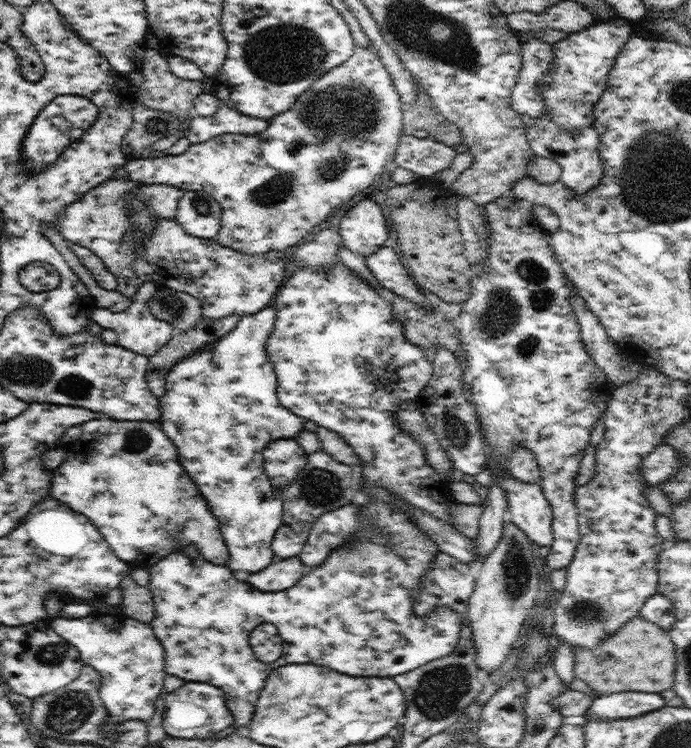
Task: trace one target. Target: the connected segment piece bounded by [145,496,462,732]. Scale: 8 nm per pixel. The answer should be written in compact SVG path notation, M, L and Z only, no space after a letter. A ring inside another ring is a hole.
M359 496L360 499L360 514L364 518L364 526L374 526L371 528L360 528L357 534L353 535L353 538L347 540L347 542L341 543L336 548L330 551L330 555L324 559L324 562L314 567L314 569L308 570L300 581L296 582L296 586L290 586L288 590L282 590L282 592L262 592L262 590L256 590L252 586L248 586L246 582L240 582L232 576L232 572L226 568L226 566L214 566L210 562L204 562L202 558L196 558L196 560L190 560L182 548L174 552L170 552L168 556L160 559L160 561L154 563L154 565L148 567L150 574L150 583L145 593L153 597L154 600L154 619L150 621L150 625L153 628L154 634L158 637L158 640L162 643L165 652L165 672L172 677L180 678L184 682L204 682L217 686L224 691L227 698L228 710L234 716L234 724L239 732L246 732L246 727L250 724L256 701L260 697L260 691L264 689L264 683L268 679L269 673L276 668L288 664L320 664L320 666L328 666L336 672L342 672L342 674L352 674L352 676L364 676L364 677L383 677L394 678L398 674L408 674L415 668L429 663L432 660L441 659L450 655L456 643L460 640L460 629L462 628L462 621L458 612L454 612L452 608L436 608L432 614L428 614L426 618L420 618L414 613L412 609L412 602L414 598L418 596L418 590L422 586L422 578L426 572L430 572L434 560L436 560L436 554L440 550L434 546L435 543L429 540L429 537L408 517L408 513L398 507L398 505L388 505L386 501L378 499L378 497ZM262 622L272 622L280 636L282 636L283 651L279 659L271 663L264 663L256 658L249 643L250 632L256 628L256 626L262 624Z

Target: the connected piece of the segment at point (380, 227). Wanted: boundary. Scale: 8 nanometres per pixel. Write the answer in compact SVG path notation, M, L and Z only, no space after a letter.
M362 200L341 218L340 238L344 247L363 257L380 250L388 238L386 211L383 204Z

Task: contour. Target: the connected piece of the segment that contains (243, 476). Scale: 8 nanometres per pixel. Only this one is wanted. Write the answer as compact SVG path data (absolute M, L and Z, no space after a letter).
M270 304L264 310L256 314L248 314L246 316L240 317L240 320L237 322L236 328L222 336L220 340L208 344L206 348L202 348L200 352L188 356L188 358L182 358L180 362L176 362L168 376L166 376L166 394L160 399L162 417L158 421L164 433L174 442L176 445L177 452L180 455L181 466L184 468L184 471L192 477L192 481L196 483L196 487L200 490L200 493L204 495L204 499L208 501L208 507L210 511L214 513L216 519L218 519L218 525L220 525L220 531L225 541L228 550L230 550L230 560L228 560L228 568L230 570L248 570L250 573L254 571L259 571L270 563L276 560L274 552L272 552L272 542L278 537L278 532L282 528L282 511L283 511L283 496L282 492L278 488L272 486L268 476L264 471L264 462L262 451L266 448L272 441L279 440L280 438L286 439L296 439L300 432L303 432L305 420L293 414L288 408L284 408L279 403L277 398L277 376L276 371L274 371L274 365L270 363L268 359L268 351L266 351L266 344L268 344L268 338L274 330L274 322L276 322L276 307L274 304Z

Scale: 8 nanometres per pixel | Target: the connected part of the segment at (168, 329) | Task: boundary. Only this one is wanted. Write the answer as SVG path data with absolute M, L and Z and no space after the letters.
M146 282L146 284L142 284L138 288L136 298L132 300L132 303L130 303L130 306L126 310L116 313L113 310L111 311L97 306L96 310L92 312L91 320L94 320L102 329L114 330L117 335L116 344L118 346L122 346L126 350L132 350L136 354L142 354L142 356L154 356L174 335L172 324L166 322L166 320L156 318L151 313L150 307L148 307L148 300L158 288L156 282Z

